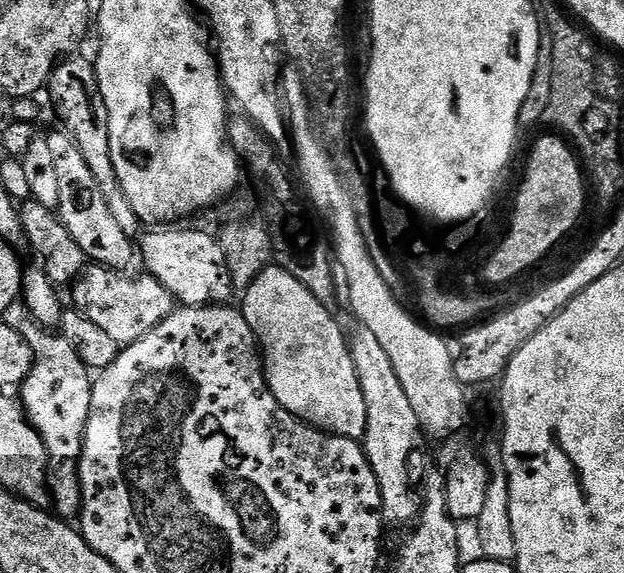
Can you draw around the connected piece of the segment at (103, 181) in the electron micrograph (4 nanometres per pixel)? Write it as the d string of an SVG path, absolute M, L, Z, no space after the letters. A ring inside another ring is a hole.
M68 57L56 66L47 81L46 90L51 91L51 103L55 106L56 117L63 122L60 123L62 130L71 136L77 149L81 149L81 157L85 157L85 165L89 165L93 172L97 189L101 189L101 197L105 197L105 205L109 205L113 218L120 223L126 235L138 236L141 231L139 218L137 213L133 213L133 205L129 205L129 197L125 197L125 189L121 189L121 181L117 181L117 169L113 169L113 157L109 149L109 113L103 104L95 76L95 64L90 58L75 58L79 57Z

